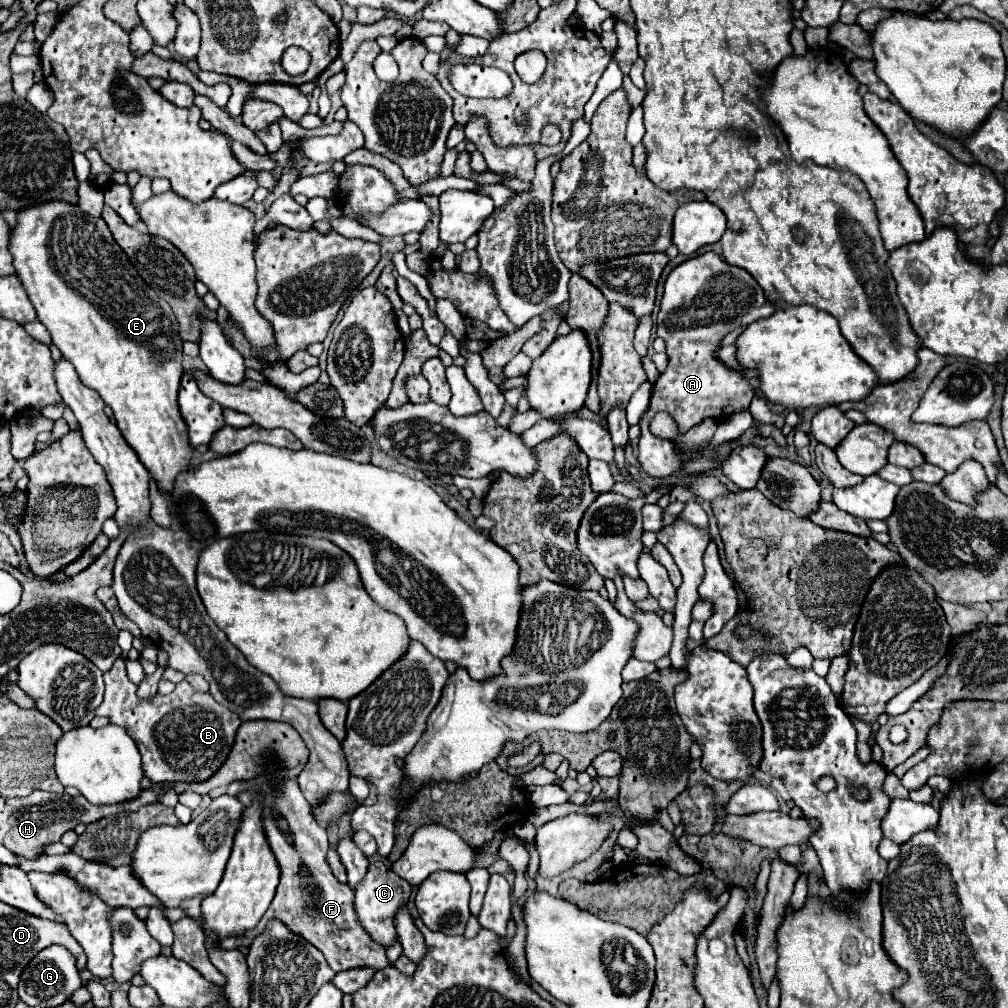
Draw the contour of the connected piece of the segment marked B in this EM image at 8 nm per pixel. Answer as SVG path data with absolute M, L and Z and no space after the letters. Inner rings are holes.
M121 656L113 662L111 670L103 674L103 680L105 696L97 708L97 716L107 716L113 724L127 730L143 756L143 772L151 782L207 780L207 776L211 776L227 758L241 718L221 704L215 706L209 692L195 692L183 680L171 694L157 694L153 700L141 700L135 696L135 684L127 678L125 658Z

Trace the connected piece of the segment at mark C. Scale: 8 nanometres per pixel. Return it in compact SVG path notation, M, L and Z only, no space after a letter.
M385 862L369 864L367 876L359 882L359 888L355 888L355 912L359 924L373 938L373 942L381 944L383 948L389 948L395 942L399 942L399 934L395 930L395 916L407 904L409 896L411 896L411 884L399 878Z

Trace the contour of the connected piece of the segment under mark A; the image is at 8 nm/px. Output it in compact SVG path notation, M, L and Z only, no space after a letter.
M715 252L689 258L671 270L665 280L665 294L657 318L657 336L667 344L669 366L655 382L649 410L639 422L641 438L637 460L649 476L665 478L681 466L673 440L663 440L649 430L649 422L657 412L667 412L677 422L679 434L685 434L707 416L723 420L723 416L729 416L735 408L749 408L755 388L751 382L745 382L741 374L735 378L735 370L723 366L713 352L727 332L745 326L745 316L771 316L773 312L775 308L765 300L755 278L743 268L727 264Z

